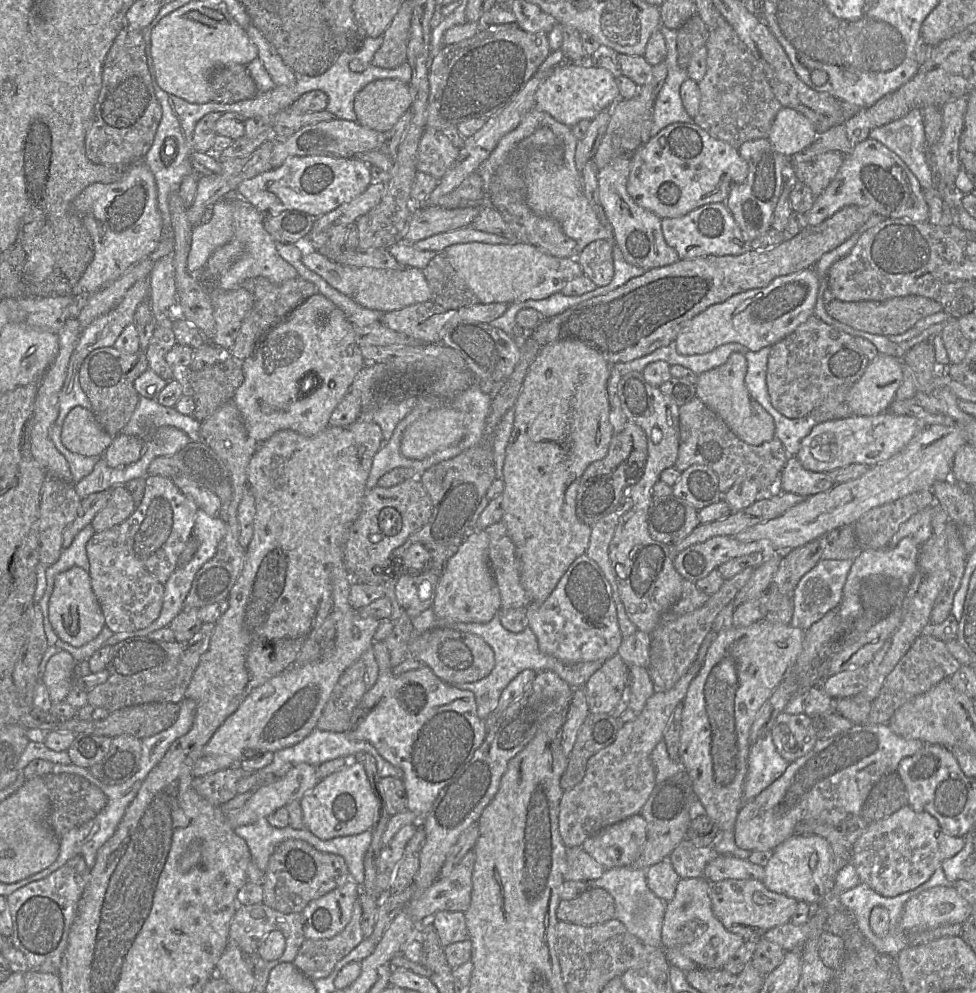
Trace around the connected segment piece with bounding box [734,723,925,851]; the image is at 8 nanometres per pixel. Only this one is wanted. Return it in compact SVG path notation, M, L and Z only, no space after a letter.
M856 724L849 730L827 739L818 739L811 751L790 762L785 772L750 801L742 804L735 822L736 845L749 851L774 850L795 835L795 826L804 820L816 820L835 827L849 816L861 815L872 787L883 776L896 772L900 760L918 752L924 742L905 739L895 734L886 724Z

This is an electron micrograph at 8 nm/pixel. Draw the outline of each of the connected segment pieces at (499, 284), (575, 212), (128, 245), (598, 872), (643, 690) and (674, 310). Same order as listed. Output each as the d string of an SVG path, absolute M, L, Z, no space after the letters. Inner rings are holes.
M459 243L448 246L442 252L477 296L479 303L483 304L542 300L560 292L569 281L583 275L583 270L575 257L554 257L526 243Z
M535 108L531 109L521 120L519 125L506 134L484 161L477 172L483 180L486 203L489 204L489 184L497 169L503 163L512 164L526 185L526 202L530 209L537 215L557 221L565 234L572 238L577 244L577 251L583 250L589 243L596 240L613 240L611 224L604 225L597 215L592 204L583 193L583 181L581 172L576 168L575 151L578 139L571 131L571 127L560 123L548 113L541 112ZM542 127L550 128L559 137L565 148L564 162L559 167L552 167L545 162L536 162L529 158L526 153L520 153L517 145Z
M143 161L130 165L119 181L87 186L74 199L72 209L91 237L93 259L69 295L89 294L113 282L150 255L164 234L155 178Z
M581 846L567 848L564 881L592 881L602 876L606 869Z
M637 665L628 666L628 686L630 700L627 709L618 718L621 724L634 720L656 691L647 668Z
M849 205L821 224L808 226L799 234L787 237L782 243L768 250L750 249L740 255L708 255L693 259L679 259L668 266L646 270L644 274L630 279L609 293L591 298L556 316L542 320L533 331L528 332L528 336L540 346L559 340L579 341L598 352L611 365L630 362L674 343L689 321L708 307L722 303L735 294L765 287L779 276L812 268L825 253L851 237L871 215L872 212L868 208Z

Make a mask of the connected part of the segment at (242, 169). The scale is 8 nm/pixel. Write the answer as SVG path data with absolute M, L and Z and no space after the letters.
M271 137L247 156L221 161L222 171L218 174L199 176L198 187L194 201L187 210L187 217L191 226L198 225L204 211L208 207L212 207L215 202L222 199L228 192L235 191L242 181L253 178L258 174L272 169L270 160L274 147L274 141L275 139Z

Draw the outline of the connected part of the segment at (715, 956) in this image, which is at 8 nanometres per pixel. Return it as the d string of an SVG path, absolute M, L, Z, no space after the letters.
M703 877L680 879L674 897L667 902L662 925L661 946L677 949L692 960L697 968L723 968L745 939L728 931L712 911L709 897L710 882Z

